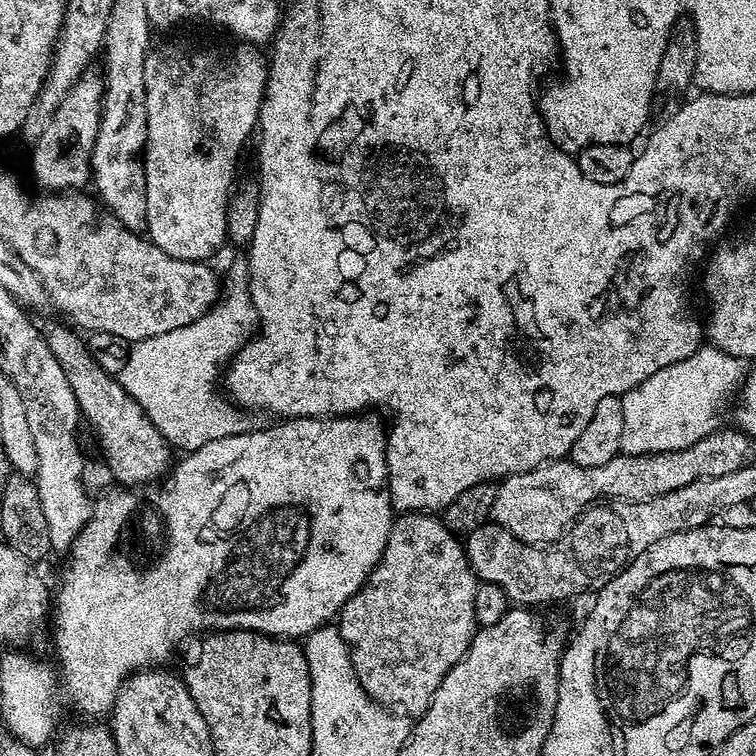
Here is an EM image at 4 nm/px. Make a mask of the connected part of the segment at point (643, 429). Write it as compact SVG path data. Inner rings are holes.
M702 346L690 358L682 358L682 362L674 362L674 366L666 366L658 370L658 374L650 374L646 382L634 386L634 390L625 392L620 397L622 402L622 442L620 451L626 456L645 456L655 452L673 452L686 446L694 446L706 434L721 427L720 411L724 408L728 396L735 397L739 393L746 375L745 361L713 348Z

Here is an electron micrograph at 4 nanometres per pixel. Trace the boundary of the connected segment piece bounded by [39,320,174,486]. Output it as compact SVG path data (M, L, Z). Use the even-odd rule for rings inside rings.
M48 320L39 325L39 330L46 346L50 346L50 354L58 358L58 366L62 366L62 374L66 374L70 390L74 390L81 417L86 421L87 427L89 424L100 435L100 448L104 451L104 460L108 463L113 478L117 480L115 483L120 486L148 484L151 480L159 481L167 477L174 464L172 445L157 430L154 422L150 422L142 406L138 406L138 402L134 402L134 398L126 394L119 379L107 373L95 361L85 337L75 327L67 327Z

